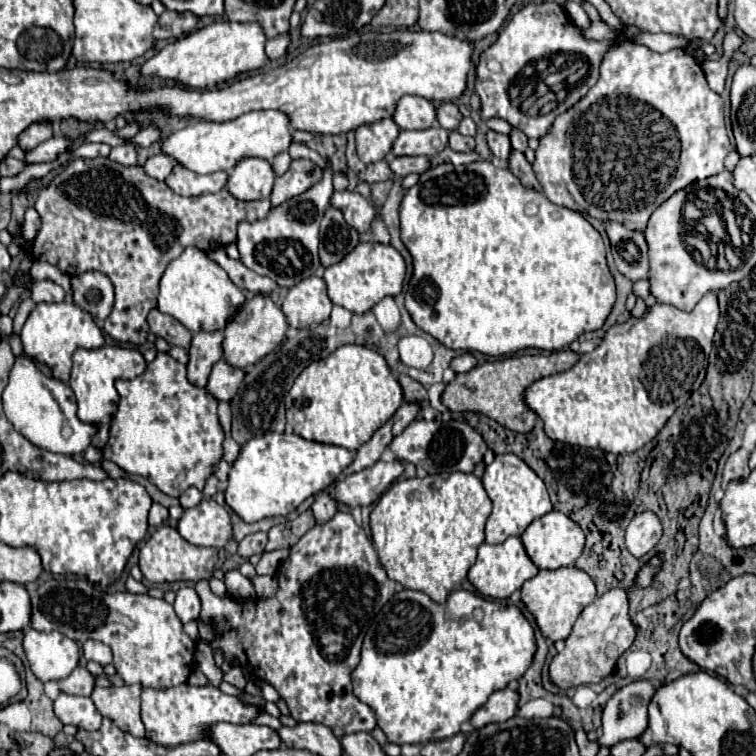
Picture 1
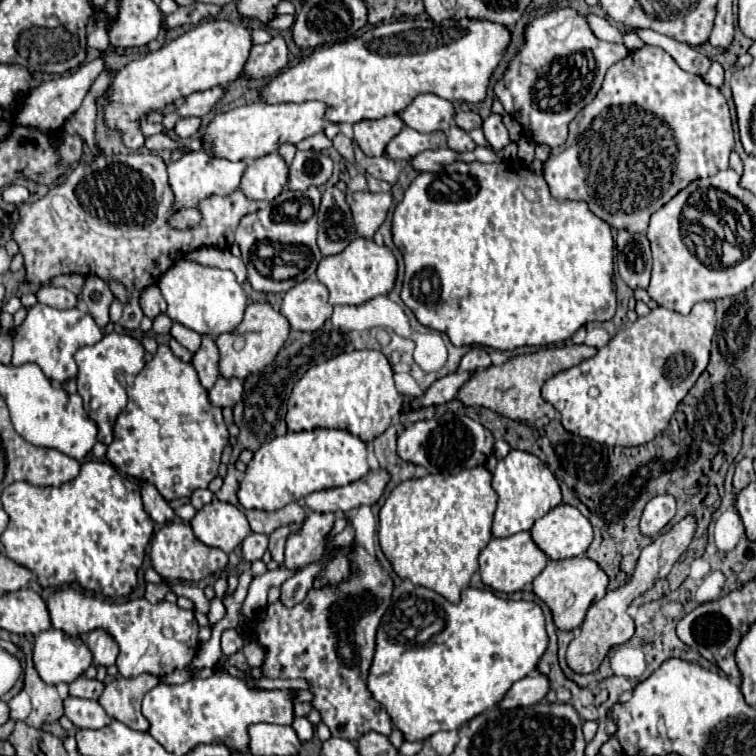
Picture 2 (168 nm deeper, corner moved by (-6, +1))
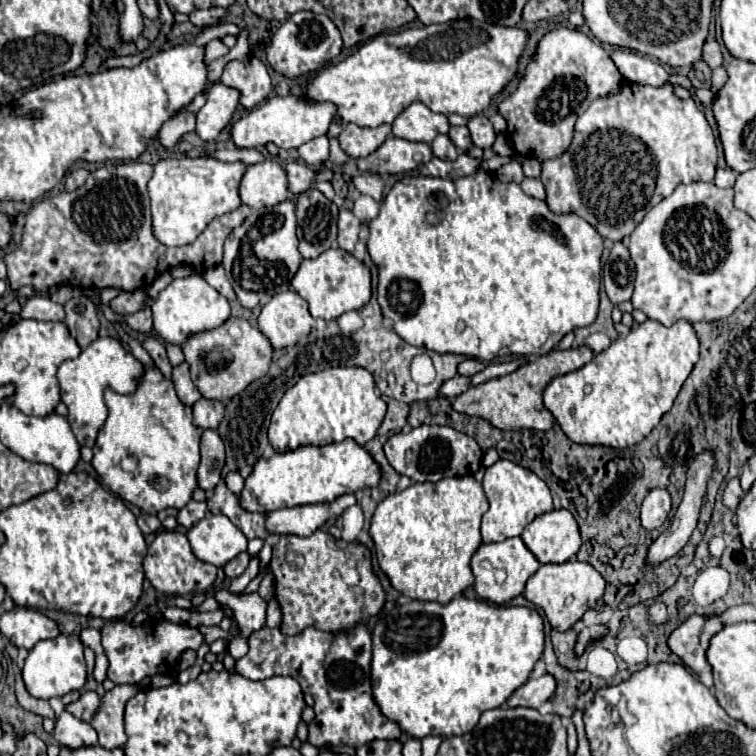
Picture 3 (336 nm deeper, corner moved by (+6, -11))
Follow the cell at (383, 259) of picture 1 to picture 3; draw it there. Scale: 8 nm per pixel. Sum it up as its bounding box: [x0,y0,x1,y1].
[292,248,372,320]

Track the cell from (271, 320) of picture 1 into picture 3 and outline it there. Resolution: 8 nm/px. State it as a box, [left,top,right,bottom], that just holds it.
[182,316,272,402]

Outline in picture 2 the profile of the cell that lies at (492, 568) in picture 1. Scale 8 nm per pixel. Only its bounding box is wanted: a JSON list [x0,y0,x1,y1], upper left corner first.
[480,532,546,594]

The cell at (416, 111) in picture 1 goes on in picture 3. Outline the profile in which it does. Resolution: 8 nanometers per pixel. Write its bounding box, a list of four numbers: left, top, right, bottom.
[392,102,450,144]

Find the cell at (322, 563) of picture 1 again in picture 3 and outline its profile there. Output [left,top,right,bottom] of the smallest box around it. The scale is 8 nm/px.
[234,624,400,746]

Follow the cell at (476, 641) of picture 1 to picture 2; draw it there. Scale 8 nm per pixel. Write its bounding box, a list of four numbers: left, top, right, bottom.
[368,586,546,742]

